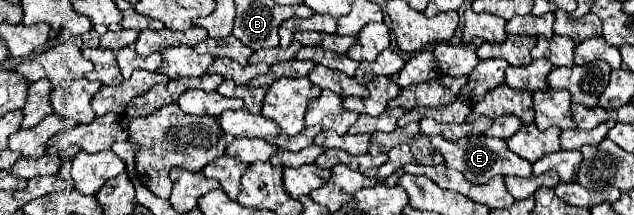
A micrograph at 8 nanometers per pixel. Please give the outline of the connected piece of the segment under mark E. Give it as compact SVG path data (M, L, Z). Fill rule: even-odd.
M474 135L458 141L446 141L444 137L432 137L432 145L442 153L446 159L446 165L464 173L470 183L488 183L494 175L518 175L528 177L532 175L532 163L518 157L506 147L506 141L502 139L490 139L486 135Z

